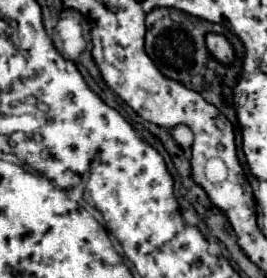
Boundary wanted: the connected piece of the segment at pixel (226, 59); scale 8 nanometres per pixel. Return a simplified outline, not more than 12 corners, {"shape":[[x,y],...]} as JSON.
{"shape":[[221,34],[207,36],[207,48],[221,64],[233,60],[233,48]]}

